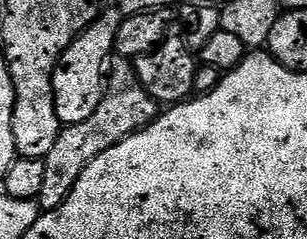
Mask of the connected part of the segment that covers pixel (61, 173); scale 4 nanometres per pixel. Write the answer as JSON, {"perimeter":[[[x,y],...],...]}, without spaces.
{"perimeter":[[[116,57],[110,63],[109,77],[106,79],[102,98],[95,103],[95,111],[88,114],[85,120],[64,125],[53,148],[43,159],[45,181],[41,183],[41,192],[37,199],[40,211],[56,210],[67,199],[73,184],[93,159],[101,156],[101,152],[113,148],[113,144],[117,144],[122,138],[145,129],[160,113],[160,107],[149,96],[149,92],[141,88],[134,65],[128,59]]]}

